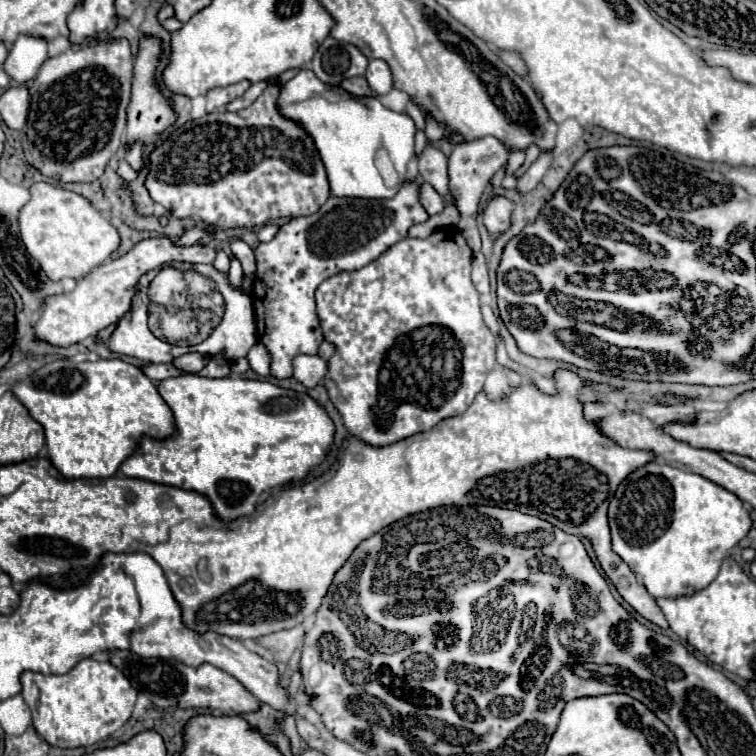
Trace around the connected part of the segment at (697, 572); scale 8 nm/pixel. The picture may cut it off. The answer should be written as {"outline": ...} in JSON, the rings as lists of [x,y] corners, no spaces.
{"outline":[[[647,463],[633,471],[609,503],[613,551],[639,577],[653,599],[685,597],[709,585],[729,551],[751,529],[749,513],[737,495],[713,481],[671,467]]]}

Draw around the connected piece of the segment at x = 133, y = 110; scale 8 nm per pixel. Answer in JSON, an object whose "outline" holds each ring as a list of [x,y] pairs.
{"outline":[[[141,37],[139,45],[139,57],[135,59],[135,77],[133,77],[133,91],[131,91],[131,103],[127,109],[127,129],[125,129],[125,141],[141,141],[141,143],[153,143],[161,131],[165,131],[173,121],[175,113],[171,111],[169,103],[161,95],[161,91],[153,85],[153,73],[159,59],[161,47],[157,39]]]}

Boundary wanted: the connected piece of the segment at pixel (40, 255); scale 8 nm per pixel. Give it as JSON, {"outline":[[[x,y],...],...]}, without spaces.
{"outline":[[[45,181],[33,183],[29,187],[29,193],[31,193],[29,203],[25,203],[21,207],[21,211],[19,211],[21,239],[23,239],[23,245],[25,245],[27,253],[41,265],[41,269],[45,271],[45,275],[51,281],[59,281],[63,277],[81,279],[91,269],[95,269],[97,265],[101,265],[107,257],[111,257],[111,253],[119,247],[121,239],[119,239],[117,229],[85,197],[81,197],[81,195],[69,191],[69,189],[63,189],[63,187],[55,187],[55,185],[45,183]]]}

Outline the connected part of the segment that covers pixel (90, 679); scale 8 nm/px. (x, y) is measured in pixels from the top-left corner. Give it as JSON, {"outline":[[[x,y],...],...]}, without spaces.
{"outline":[[[81,659],[65,675],[25,671],[21,675],[23,699],[31,709],[35,731],[53,747],[89,747],[113,735],[131,717],[137,691],[111,663]]]}

